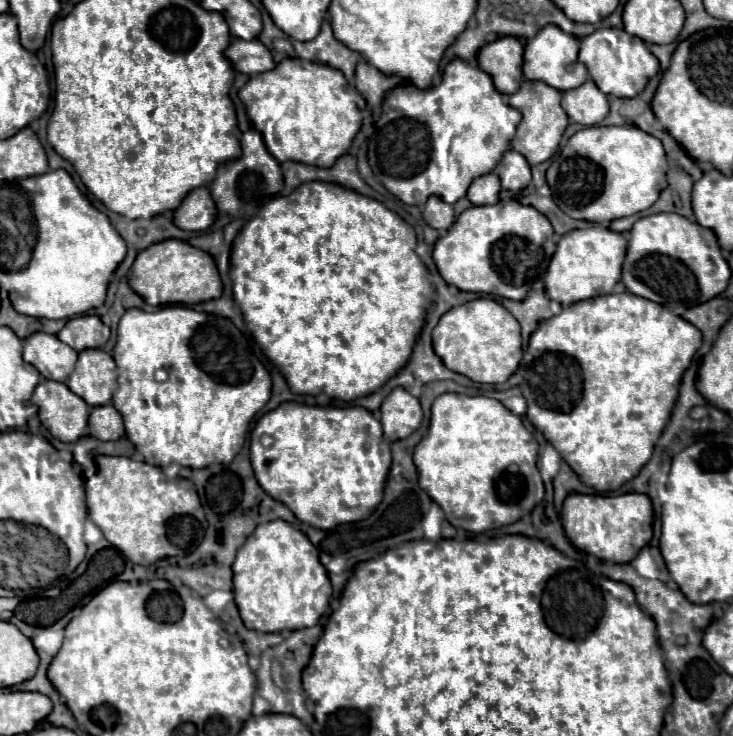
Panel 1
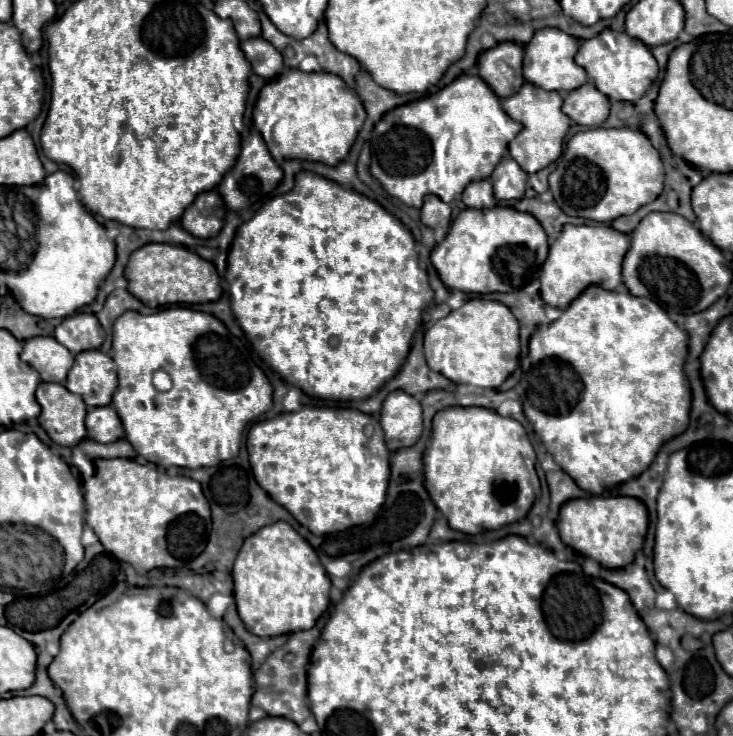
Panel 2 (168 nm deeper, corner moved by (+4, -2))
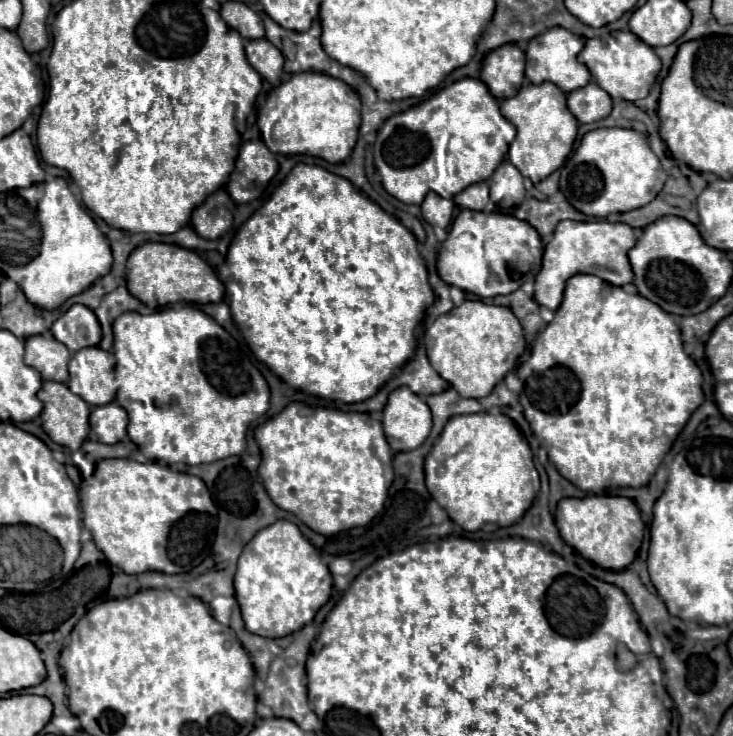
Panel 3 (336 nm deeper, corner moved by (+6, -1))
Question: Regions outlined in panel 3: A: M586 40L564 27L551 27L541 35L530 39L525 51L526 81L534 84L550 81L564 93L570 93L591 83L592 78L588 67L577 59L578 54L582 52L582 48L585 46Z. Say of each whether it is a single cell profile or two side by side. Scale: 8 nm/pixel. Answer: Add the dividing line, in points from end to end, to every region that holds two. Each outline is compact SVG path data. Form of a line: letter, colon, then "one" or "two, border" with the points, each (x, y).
A: one

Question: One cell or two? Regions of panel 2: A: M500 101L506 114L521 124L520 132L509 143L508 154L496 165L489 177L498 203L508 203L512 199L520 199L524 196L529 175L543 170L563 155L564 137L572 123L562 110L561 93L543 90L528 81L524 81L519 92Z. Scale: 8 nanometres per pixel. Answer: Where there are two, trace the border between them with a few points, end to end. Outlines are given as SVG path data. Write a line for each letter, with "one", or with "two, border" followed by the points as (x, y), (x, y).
A: two, border (508, 155), (519, 164), (529, 174)

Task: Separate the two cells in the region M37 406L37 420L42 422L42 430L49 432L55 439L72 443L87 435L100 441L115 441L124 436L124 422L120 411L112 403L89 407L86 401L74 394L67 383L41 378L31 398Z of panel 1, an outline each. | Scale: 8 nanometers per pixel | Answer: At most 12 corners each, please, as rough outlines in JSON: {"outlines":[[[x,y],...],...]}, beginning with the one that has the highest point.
{"outlines":[[[41,378],[31,398],[42,430],[72,443],[91,407],[67,383]],[[112,403],[91,407],[89,436],[115,441],[124,436]]]}

